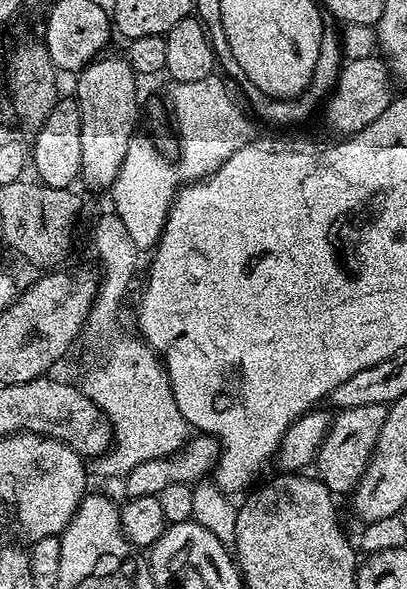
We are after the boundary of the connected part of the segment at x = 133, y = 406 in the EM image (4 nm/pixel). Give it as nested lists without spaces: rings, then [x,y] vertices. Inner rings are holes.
[[[107,211],[96,221],[93,239],[102,265],[101,280],[83,330],[90,357],[79,387],[102,409],[111,424],[112,449],[98,458],[97,467],[103,474],[121,479],[137,465],[182,448],[191,429],[177,409],[167,369],[160,357],[144,340],[127,335],[119,325],[123,297],[135,275],[141,248],[134,244],[130,232],[113,211]]]

